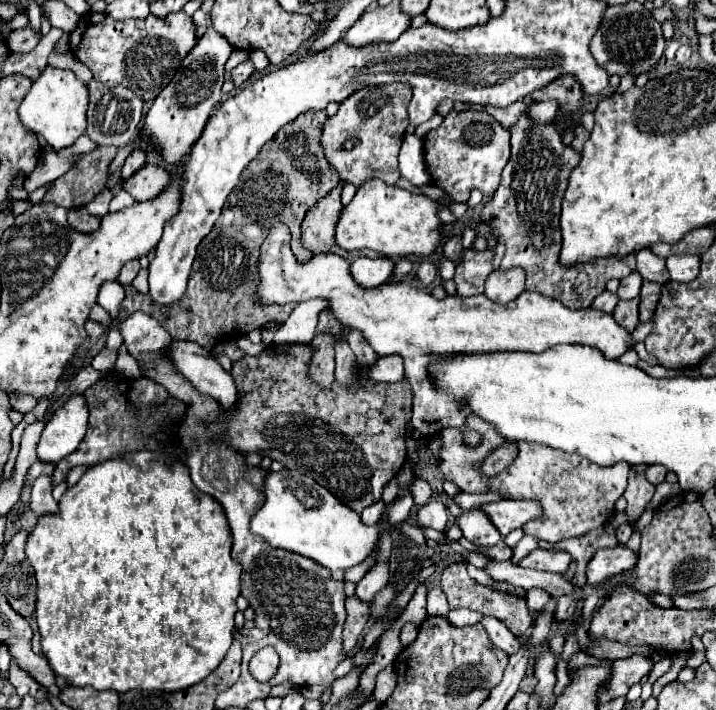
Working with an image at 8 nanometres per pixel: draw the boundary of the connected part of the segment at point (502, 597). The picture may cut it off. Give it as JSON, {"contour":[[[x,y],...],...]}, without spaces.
{"contour":[[[453,563],[449,565],[443,573],[441,573],[441,587],[449,599],[449,607],[451,609],[471,609],[471,611],[479,611],[483,615],[493,615],[499,621],[503,621],[513,635],[523,637],[525,631],[533,625],[533,617],[529,615],[527,607],[525,607],[525,599],[517,597],[513,593],[503,593],[485,585],[475,583],[469,575],[467,575],[467,565],[465,563]]]}

